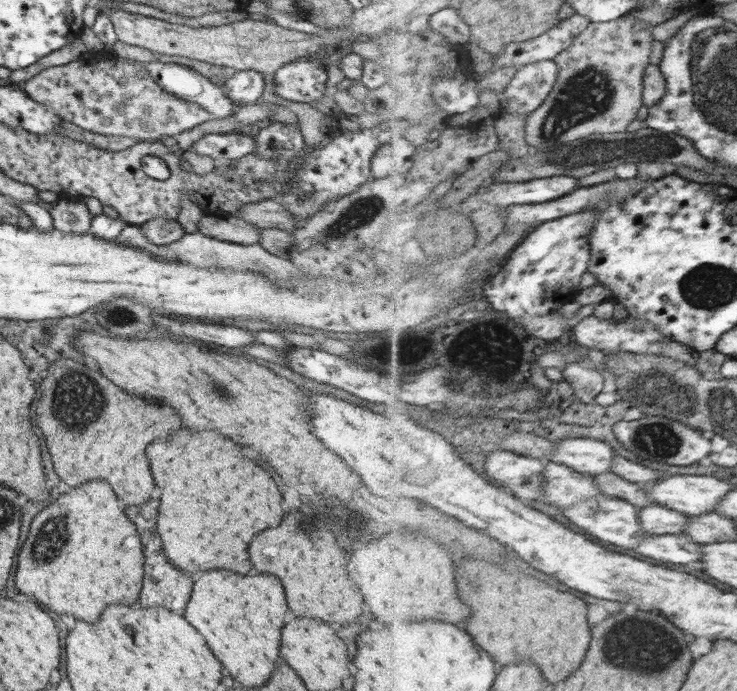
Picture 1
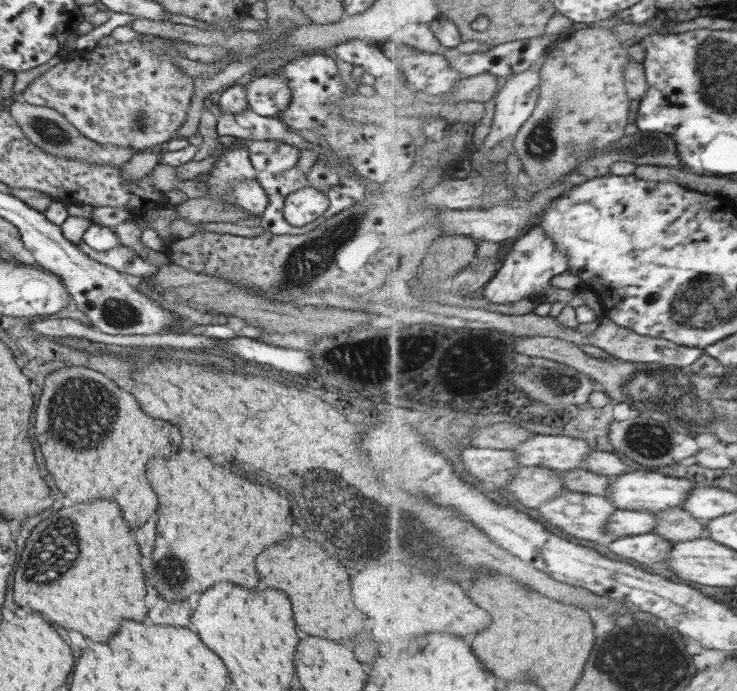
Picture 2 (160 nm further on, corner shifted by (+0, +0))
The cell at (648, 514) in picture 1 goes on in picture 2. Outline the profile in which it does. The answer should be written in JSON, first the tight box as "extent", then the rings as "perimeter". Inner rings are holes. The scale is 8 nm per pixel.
{"extent":[606,509,656,538],"perimeter":[[[617,509],[610,517],[606,530],[616,538],[654,532],[656,513],[647,510]]]}

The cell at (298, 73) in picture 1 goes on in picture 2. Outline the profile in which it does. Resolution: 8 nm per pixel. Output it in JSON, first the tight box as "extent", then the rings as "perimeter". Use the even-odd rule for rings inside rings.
{"extent":[245,74,291,117],"perimeter":[[[278,74],[263,75],[254,78],[245,86],[245,99],[247,99],[247,107],[255,112],[255,114],[265,117],[272,117],[276,112],[283,112],[291,100],[291,91],[286,86],[285,76]]]}

